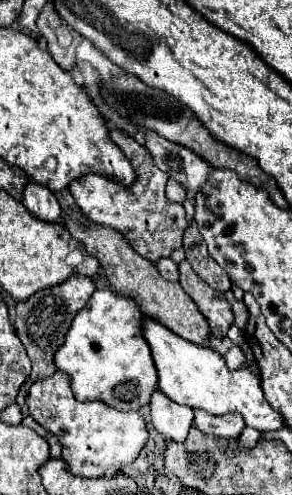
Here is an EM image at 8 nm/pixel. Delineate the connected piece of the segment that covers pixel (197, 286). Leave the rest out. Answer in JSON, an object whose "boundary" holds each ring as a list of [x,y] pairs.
{"boundary":[[[188,261],[180,263],[180,285],[198,305],[200,313],[206,317],[210,325],[210,333],[218,339],[226,337],[230,325],[234,323],[234,313],[226,297],[206,285],[190,267]]]}

